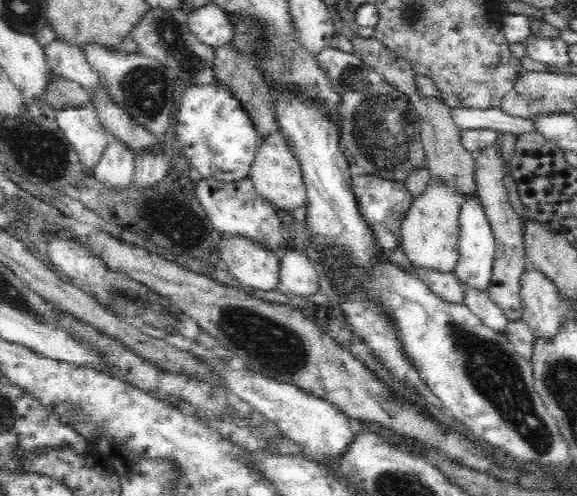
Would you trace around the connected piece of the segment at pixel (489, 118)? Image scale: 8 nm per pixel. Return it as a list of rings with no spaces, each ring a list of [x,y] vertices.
[[[452,109],[452,121],[460,131],[490,129],[494,133],[512,133],[514,137],[536,131],[534,121],[506,115],[502,109]]]

